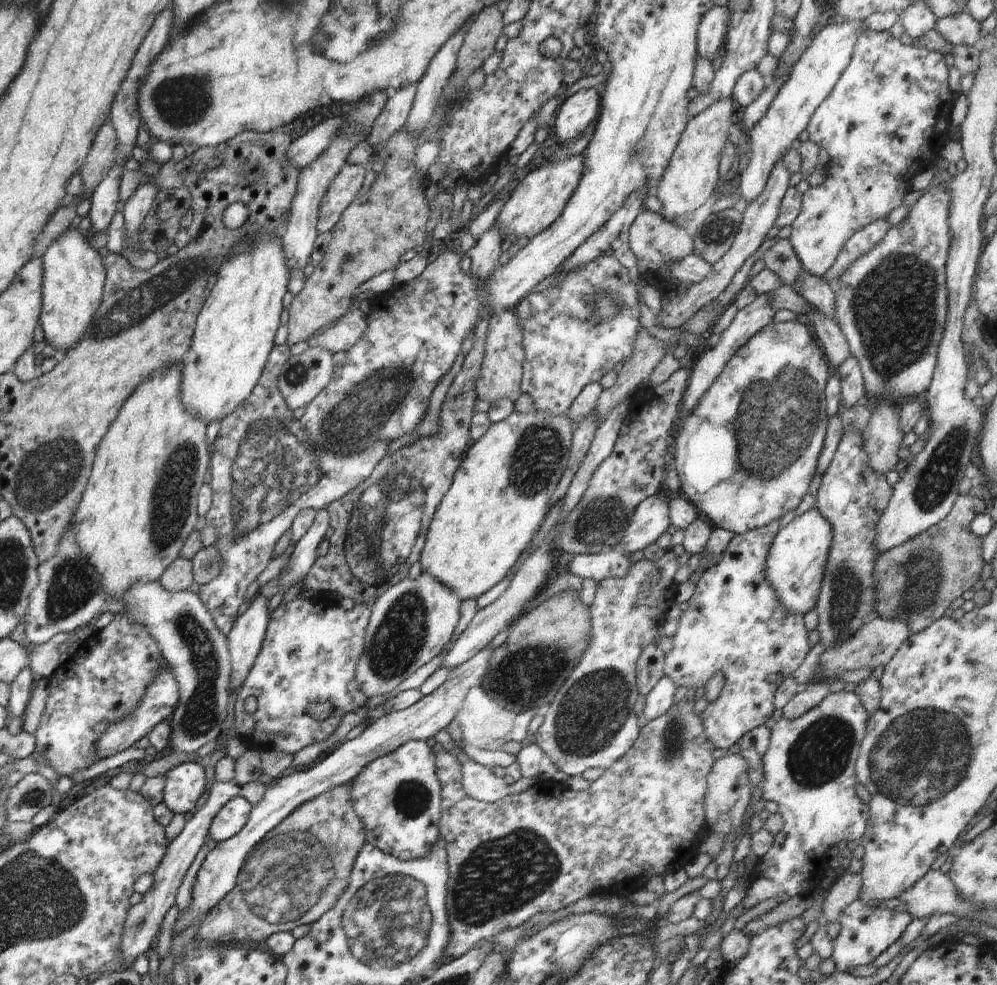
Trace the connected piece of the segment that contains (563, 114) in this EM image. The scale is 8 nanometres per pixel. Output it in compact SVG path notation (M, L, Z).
M588 88L576 92L561 104L550 128L560 145L592 129L599 116L600 101L596 88Z

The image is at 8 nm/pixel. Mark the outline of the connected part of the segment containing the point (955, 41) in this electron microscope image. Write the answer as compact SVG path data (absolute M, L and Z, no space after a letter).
M963 11L938 19L935 29L952 45L977 46L981 43L980 25L970 14Z

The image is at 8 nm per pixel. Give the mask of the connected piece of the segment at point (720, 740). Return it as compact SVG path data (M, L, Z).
M774 520L762 528L735 534L722 560L700 576L694 595L688 600L688 610L680 616L678 632L672 636L673 648L664 656L664 676L668 676L676 688L697 690L704 687L714 674L726 677L727 687L720 698L701 713L704 736L718 749L729 749L746 732L763 726L772 717L776 691L787 677L793 676L800 668L810 651L804 616L784 612L778 600L780 596L776 596L772 584L764 578L768 552L779 530L780 520Z

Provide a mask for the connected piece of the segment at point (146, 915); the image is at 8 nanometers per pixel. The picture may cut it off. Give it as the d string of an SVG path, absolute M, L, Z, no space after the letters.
M233 779L228 782L215 782L211 785L208 790L208 798L206 798L202 808L198 808L194 812L194 816L186 822L184 830L168 846L166 856L160 860L158 870L154 870L151 874L151 876L154 876L152 888L142 896L142 900L137 905L133 905L128 910L128 916L126 916L124 924L124 934L122 934L122 940L120 940L122 942L120 944L120 950L122 950L120 952L120 960L126 964L126 968L131 969L138 956L149 954L152 951L154 943L161 932L160 929L166 913L171 907L175 906L175 897L178 889L200 848L206 842L205 839L208 838L209 829L214 818L216 818L216 814L232 798L240 795L240 790L242 790L242 786L238 786Z

